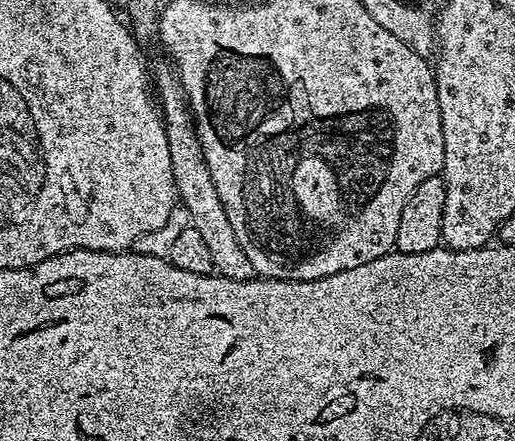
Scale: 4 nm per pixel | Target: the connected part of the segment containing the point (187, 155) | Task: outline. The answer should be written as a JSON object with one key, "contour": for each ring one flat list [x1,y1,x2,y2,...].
{"contour":[[163,63,157,66,156,74,154,70,154,92,158,97,158,112,166,130,166,142,170,146,170,170,174,170,174,186,179,203,190,214,190,226,202,234,206,247,210,249,213,273,235,280,251,280,256,276,256,271,250,258,246,258,246,250,242,250,242,242,238,242,234,234,234,226,230,226,230,218,226,218,226,210,218,198,214,180,210,178,210,170,198,142,196,121,188,109,188,99,184,97,176,69,171,63]]}

